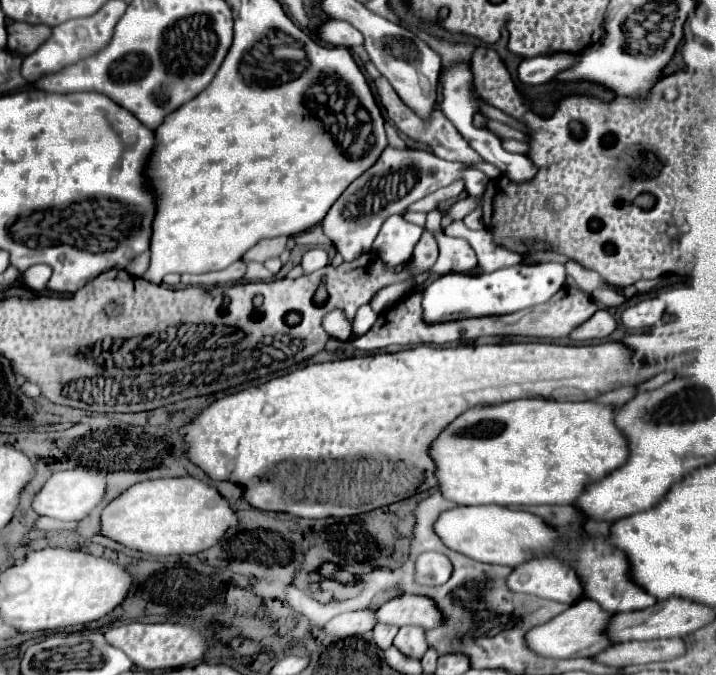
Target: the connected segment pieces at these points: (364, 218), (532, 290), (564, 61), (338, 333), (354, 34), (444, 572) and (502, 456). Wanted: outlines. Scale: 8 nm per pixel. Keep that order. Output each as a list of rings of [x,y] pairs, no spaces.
[[[387,147],[381,153],[379,161],[361,177],[357,177],[333,203],[333,207],[321,221],[323,233],[333,241],[333,245],[337,247],[337,251],[343,255],[345,261],[353,261],[353,257],[371,251],[371,245],[387,217],[391,217],[393,213],[403,213],[411,203],[437,191],[439,187],[451,185],[453,181],[463,181],[469,197],[481,199],[489,183],[489,177],[469,163],[443,161],[437,159],[437,155],[419,149],[399,151]]]
[[[519,263],[477,277],[449,273],[435,279],[423,289],[425,291],[421,299],[423,319],[427,323],[441,323],[469,317],[485,317],[485,315],[507,315],[549,301],[549,297],[557,293],[557,289],[561,289],[563,283],[565,283],[565,267],[561,263],[537,263],[537,265]]]
[[[568,53],[523,59],[517,67],[517,77],[525,85],[545,84],[552,81],[561,69],[565,69],[565,65],[571,65],[571,63],[575,63],[575,57]]]
[[[337,311],[329,313],[329,315],[325,317],[323,325],[325,325],[325,331],[329,331],[329,335],[331,335],[333,339],[339,339],[339,341],[349,339],[351,333],[353,333],[349,321],[345,321],[345,317],[341,317],[341,313],[337,313]]]
[[[327,19],[323,25],[319,25],[317,35],[321,41],[331,45],[341,45],[351,49],[353,45],[363,45],[361,33],[343,19]]]
[[[423,553],[417,559],[417,581],[423,585],[441,585],[451,577],[451,561],[441,553]]]
[[[517,399],[517,401],[507,401],[501,405],[487,405],[487,407],[475,407],[457,417],[453,423],[445,427],[445,431],[437,437],[437,441],[431,447],[431,455],[437,461],[437,479],[439,479],[439,489],[441,493],[459,505],[571,505],[573,501],[579,499],[583,489],[591,483],[601,481],[615,469],[619,469],[627,457],[629,457],[629,441],[627,437],[615,427],[613,415],[615,415],[617,405],[603,405],[595,401],[581,401],[581,403],[571,403],[571,401],[551,401],[551,399]]]

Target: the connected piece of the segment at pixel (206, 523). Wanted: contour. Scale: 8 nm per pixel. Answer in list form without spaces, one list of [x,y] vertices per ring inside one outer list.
[[[171,477],[137,483],[111,501],[101,515],[101,535],[157,557],[181,555],[181,551],[205,551],[217,545],[235,525],[237,515],[229,501],[215,487],[195,477]]]

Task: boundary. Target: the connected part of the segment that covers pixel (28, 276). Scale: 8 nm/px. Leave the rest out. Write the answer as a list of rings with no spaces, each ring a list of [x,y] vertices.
[[[34,265],[24,273],[25,288],[33,293],[45,291],[45,285],[51,277],[51,269],[49,265]]]

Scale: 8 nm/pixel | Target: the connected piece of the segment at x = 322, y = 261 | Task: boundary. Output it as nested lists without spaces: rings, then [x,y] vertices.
[[[315,247],[315,249],[309,249],[303,255],[301,267],[305,269],[305,273],[311,273],[311,271],[317,271],[317,269],[325,267],[327,263],[329,263],[329,251],[323,249],[323,247]]]

